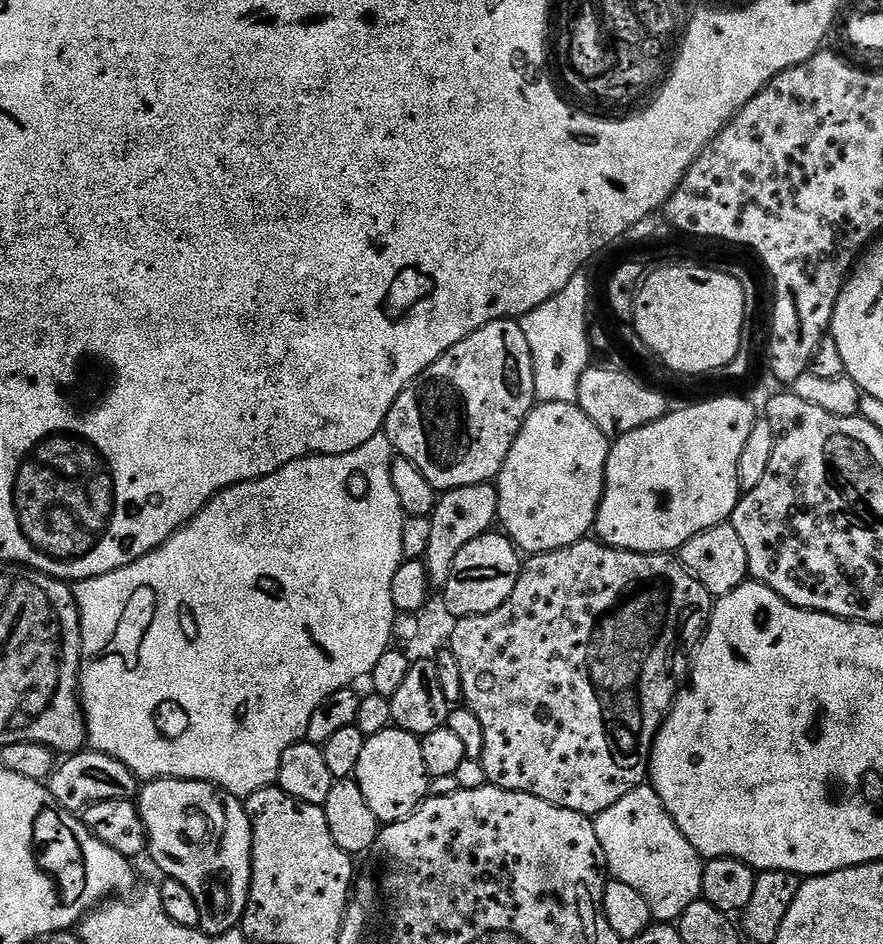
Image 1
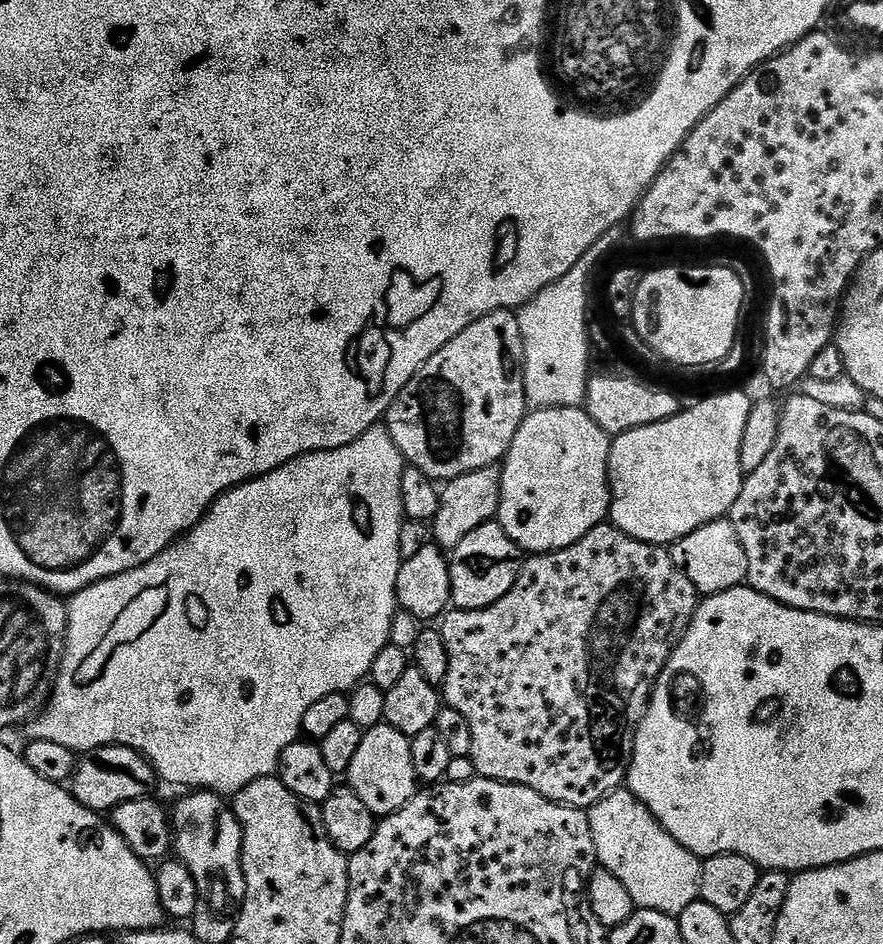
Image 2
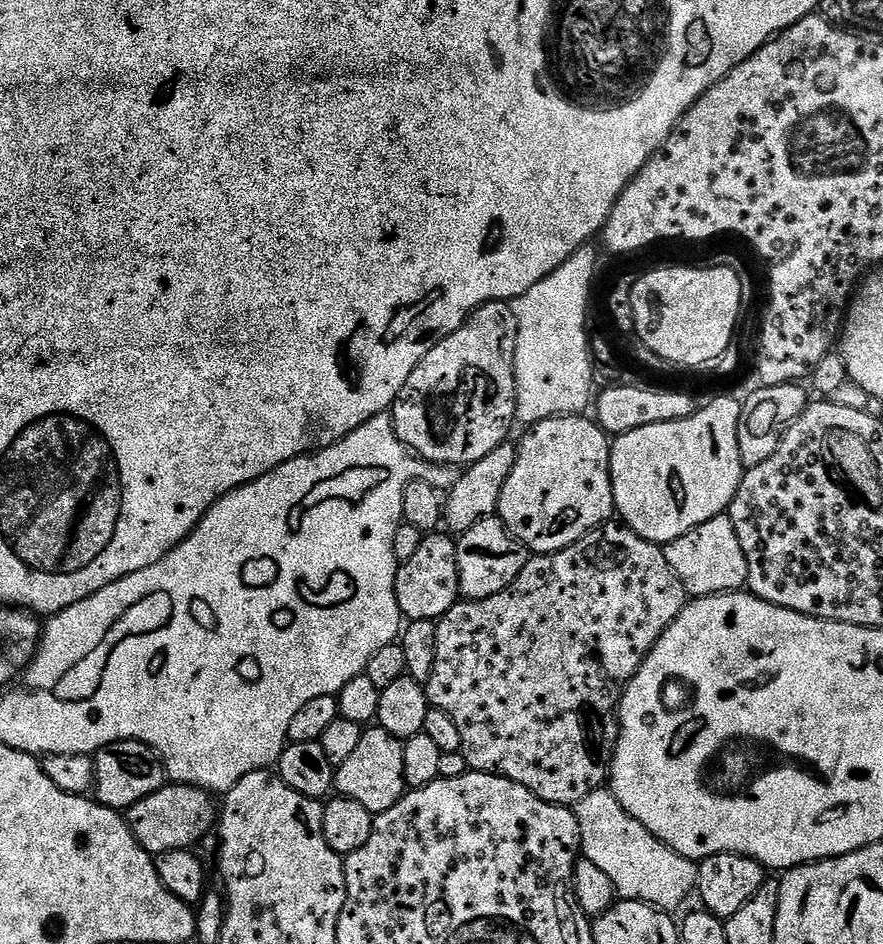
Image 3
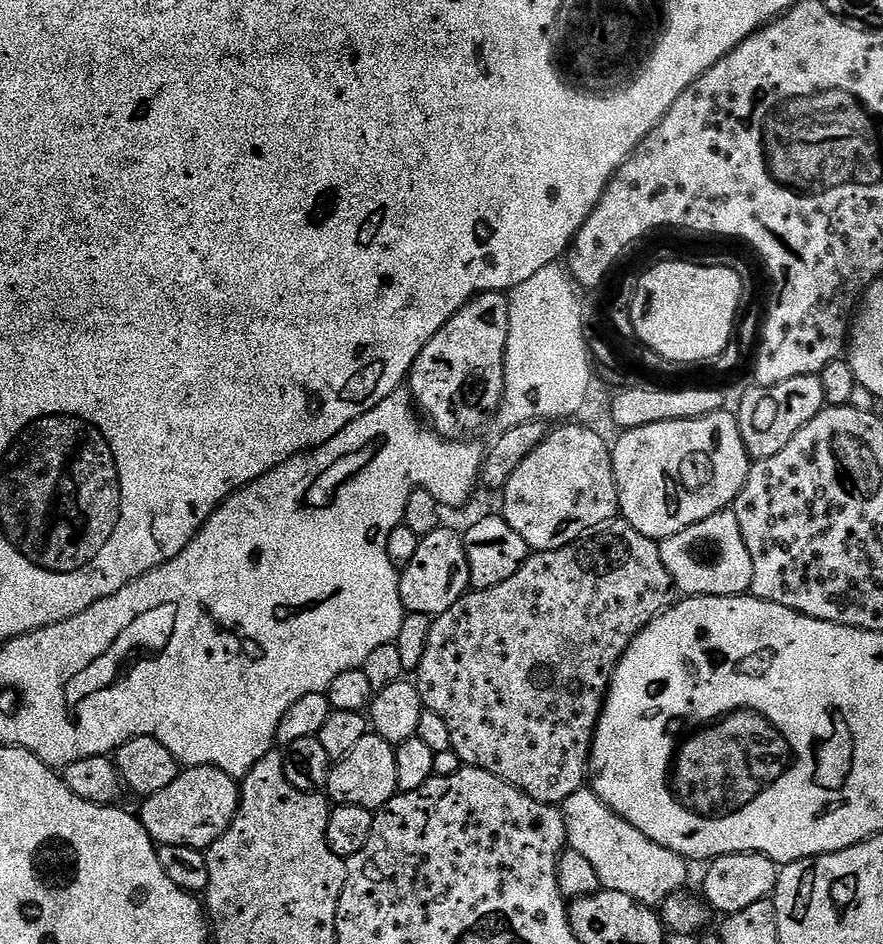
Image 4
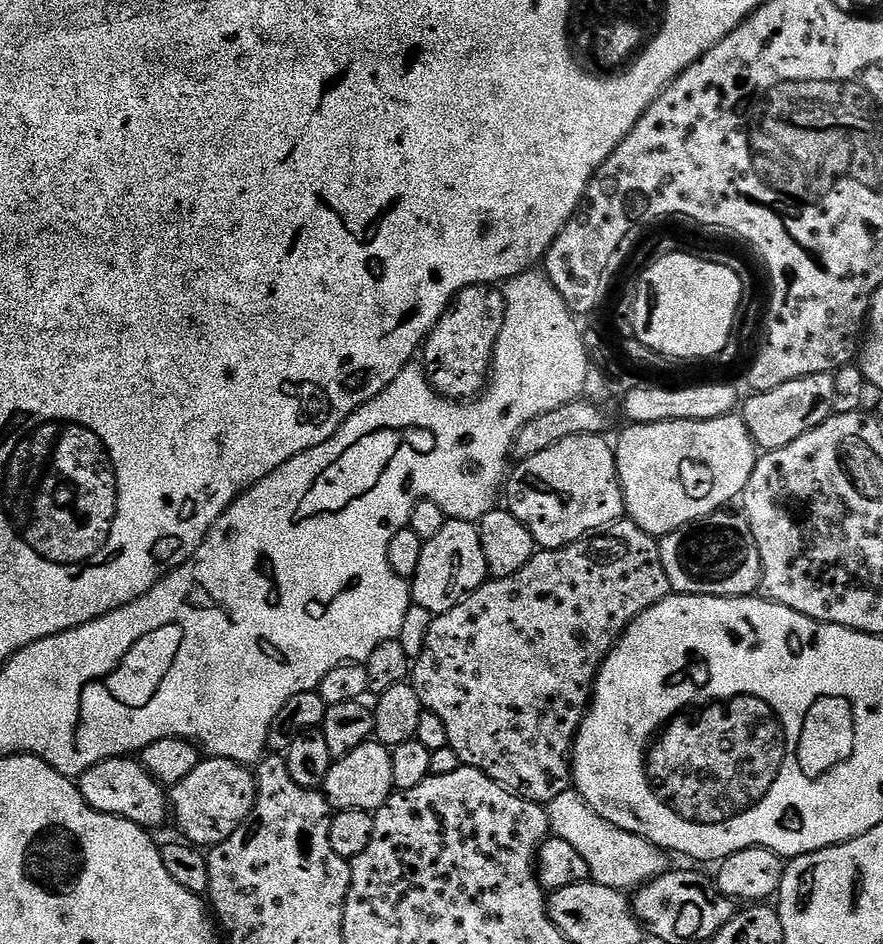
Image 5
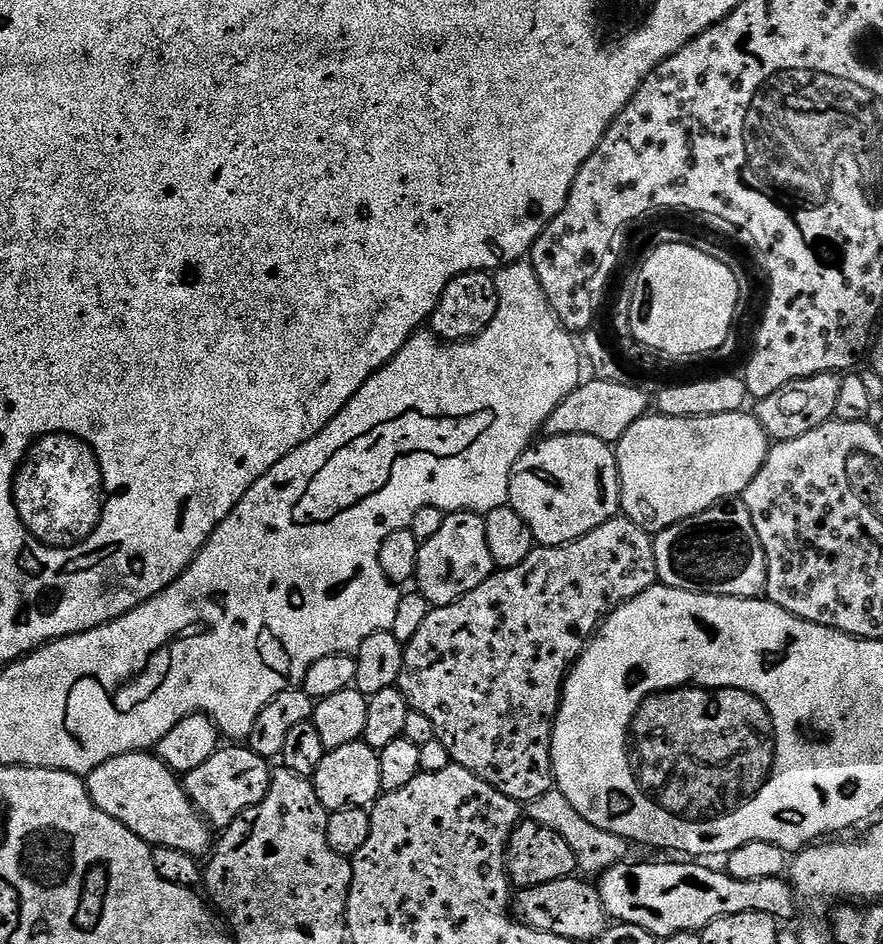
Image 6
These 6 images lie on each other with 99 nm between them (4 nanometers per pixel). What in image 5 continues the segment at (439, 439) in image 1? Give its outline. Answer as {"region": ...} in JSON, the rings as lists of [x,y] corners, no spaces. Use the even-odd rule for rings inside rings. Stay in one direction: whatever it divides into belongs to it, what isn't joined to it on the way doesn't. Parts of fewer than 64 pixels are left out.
{"region":[[[475,284],[456,295],[422,345],[422,367],[441,396],[468,402],[485,391],[492,370],[492,355],[505,318],[506,302],[499,287]]]}

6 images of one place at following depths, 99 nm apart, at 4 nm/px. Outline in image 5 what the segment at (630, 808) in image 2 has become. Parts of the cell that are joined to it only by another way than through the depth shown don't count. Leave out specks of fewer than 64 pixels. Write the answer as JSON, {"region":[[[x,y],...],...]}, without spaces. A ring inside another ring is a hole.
{"region":[[[575,790],[558,794],[558,798],[551,800],[546,807],[551,835],[574,846],[574,850],[586,861],[589,877],[597,884],[635,890],[669,871],[669,857],[664,849],[654,846],[645,836],[618,830],[614,822],[606,822],[606,818],[593,810]]]}

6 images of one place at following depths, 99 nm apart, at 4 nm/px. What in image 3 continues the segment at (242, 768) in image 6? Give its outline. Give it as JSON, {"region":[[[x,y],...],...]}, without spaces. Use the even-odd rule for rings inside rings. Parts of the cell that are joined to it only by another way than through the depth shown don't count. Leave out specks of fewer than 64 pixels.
{"region":[[[169,782],[162,790],[150,794],[150,798],[142,798],[130,809],[127,809],[126,819],[129,830],[134,834],[134,838],[147,852],[152,853],[153,857],[158,854],[166,854],[166,850],[182,850],[183,848],[195,849],[196,843],[207,834],[213,831],[214,825],[218,820],[217,805],[212,805],[213,797],[205,792],[203,788],[195,788],[190,784],[175,784]]]}

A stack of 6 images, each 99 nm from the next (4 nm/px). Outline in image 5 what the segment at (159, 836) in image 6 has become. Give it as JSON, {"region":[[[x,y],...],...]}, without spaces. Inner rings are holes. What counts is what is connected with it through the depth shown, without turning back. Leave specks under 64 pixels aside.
{"region":[[[136,758],[103,760],[78,778],[80,793],[94,810],[111,816],[121,816],[145,830],[153,830],[169,815],[170,804],[165,789],[146,771],[143,763]]]}

